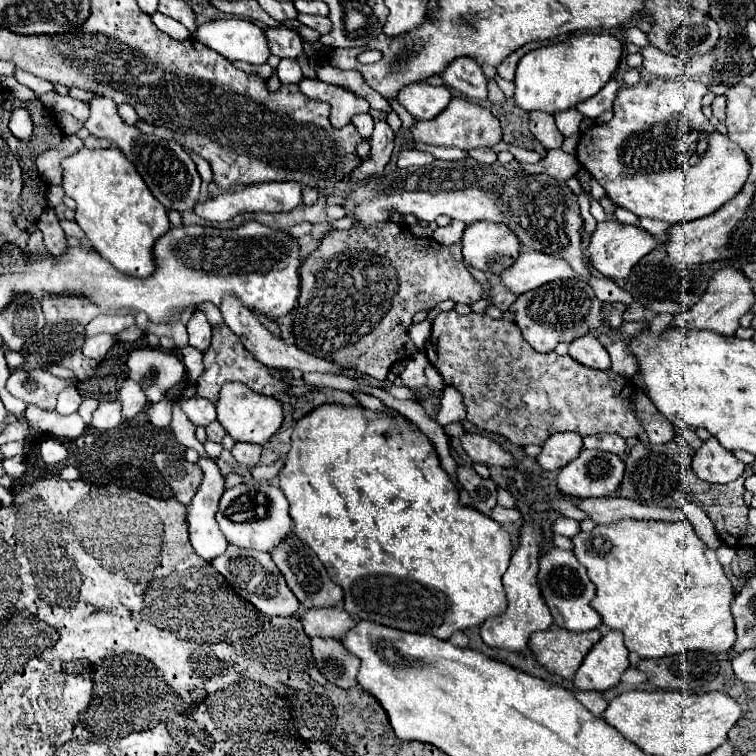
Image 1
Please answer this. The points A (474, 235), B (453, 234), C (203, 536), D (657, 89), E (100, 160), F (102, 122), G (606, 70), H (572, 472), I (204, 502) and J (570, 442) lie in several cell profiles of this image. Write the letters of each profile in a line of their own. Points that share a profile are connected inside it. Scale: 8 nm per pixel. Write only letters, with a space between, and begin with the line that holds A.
A
B
C I
D
E
F
G
H
J

